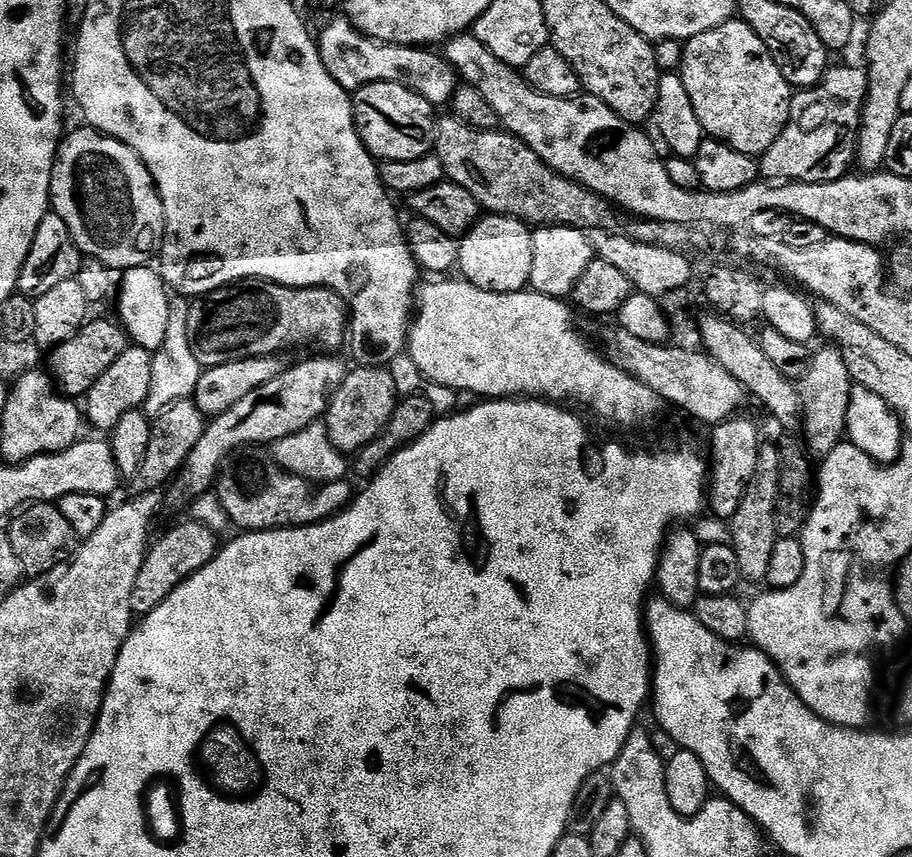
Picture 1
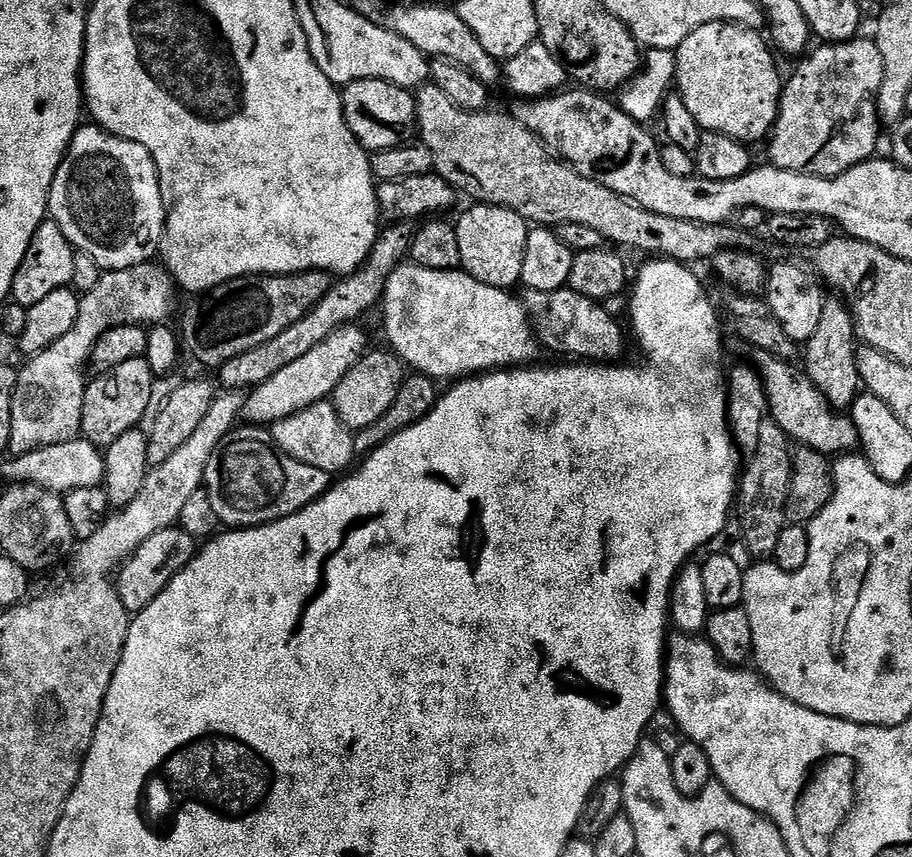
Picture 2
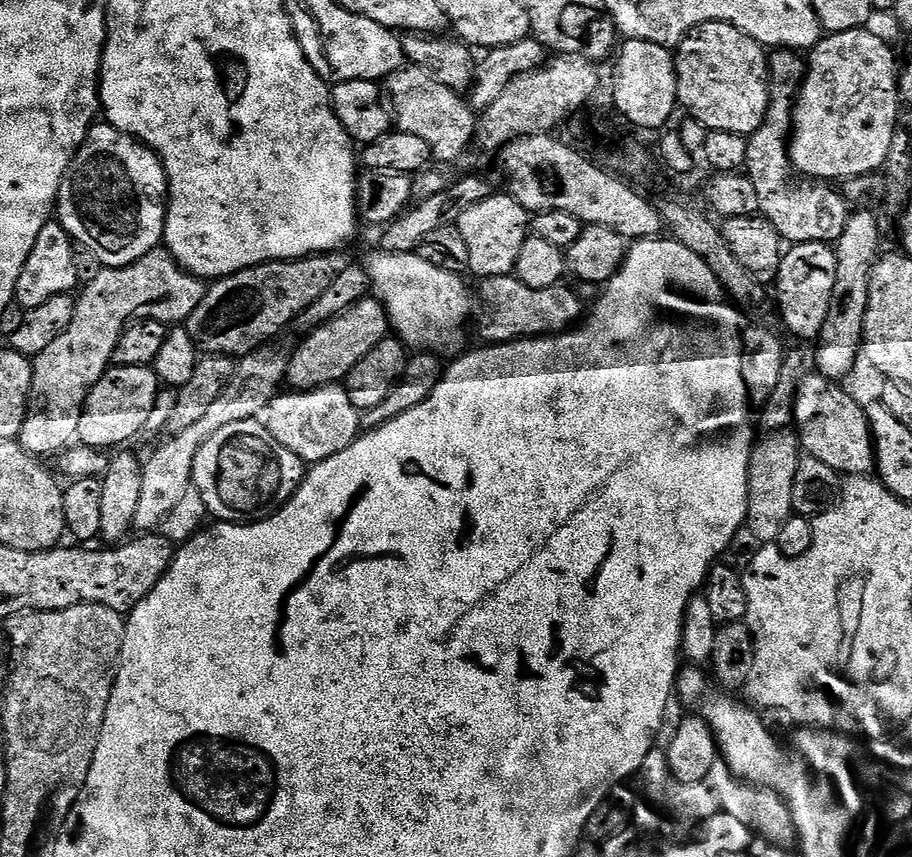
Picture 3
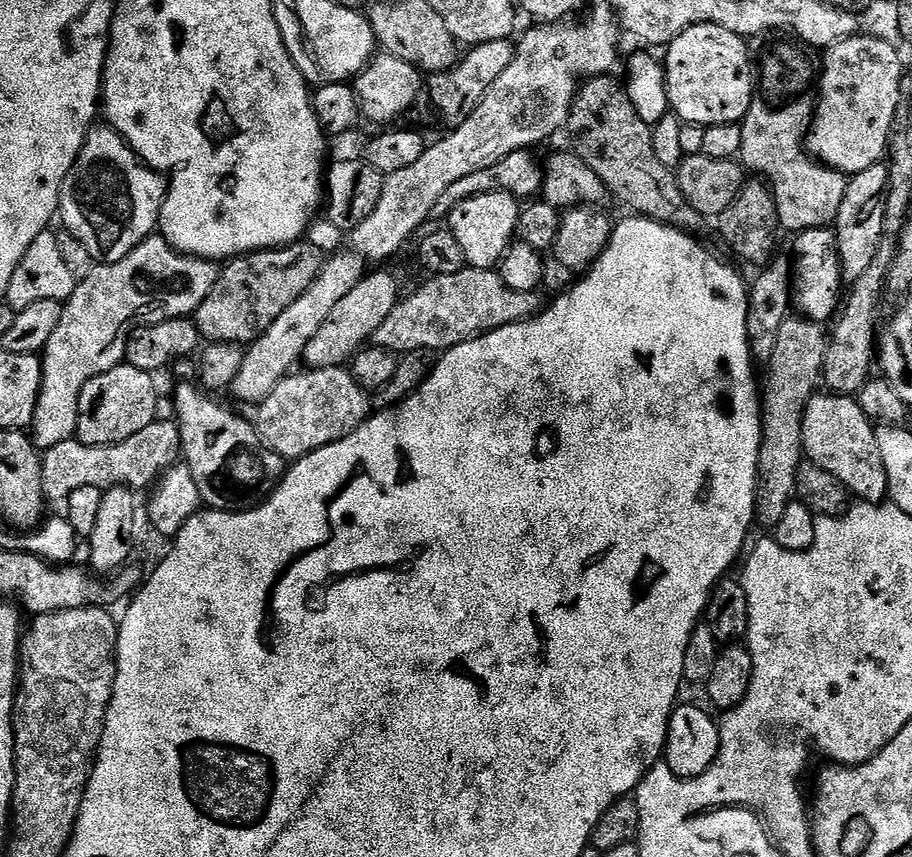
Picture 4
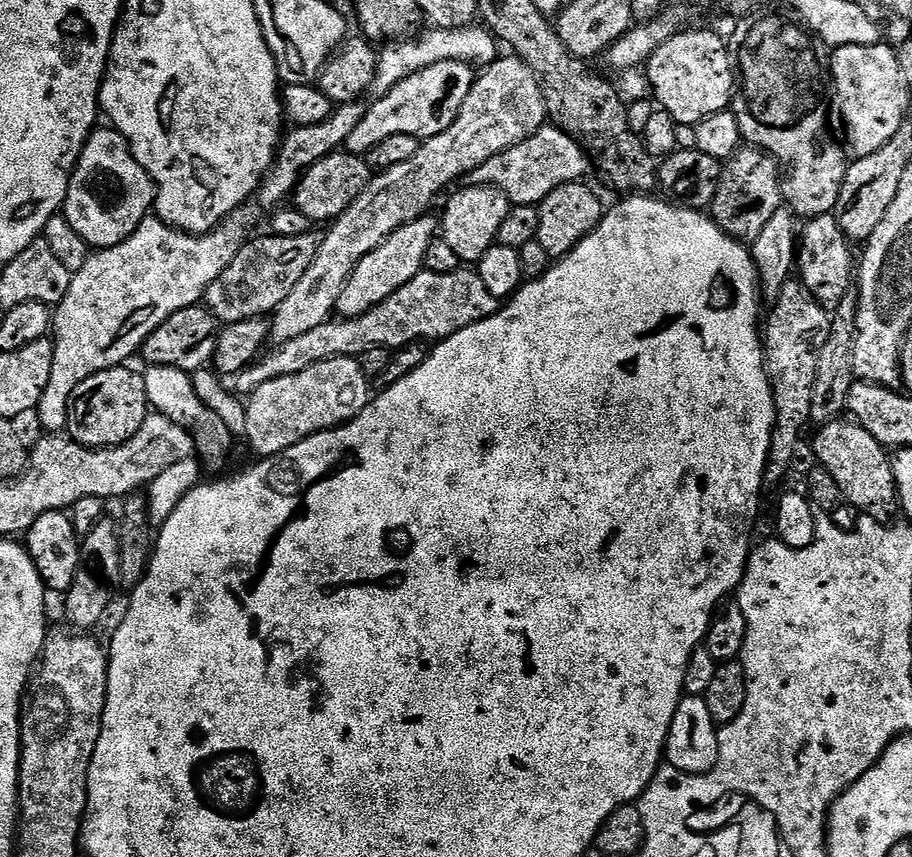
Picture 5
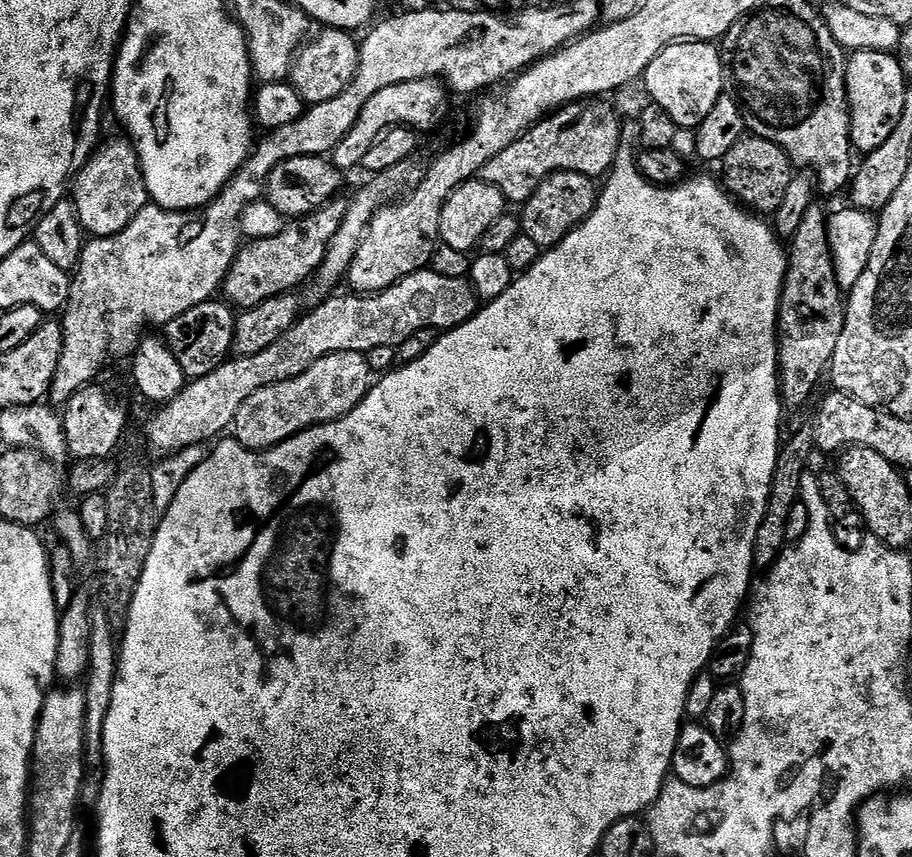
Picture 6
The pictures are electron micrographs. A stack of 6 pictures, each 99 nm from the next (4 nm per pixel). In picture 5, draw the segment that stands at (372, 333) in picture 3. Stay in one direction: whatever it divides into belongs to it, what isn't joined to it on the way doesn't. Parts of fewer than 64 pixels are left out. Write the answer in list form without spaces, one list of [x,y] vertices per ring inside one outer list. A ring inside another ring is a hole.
[[[432,214],[420,216],[414,222],[404,224],[382,246],[378,246],[358,266],[354,266],[352,277],[346,282],[346,290],[342,290],[342,298],[338,298],[336,312],[341,317],[361,316],[374,306],[386,302],[394,290],[402,290],[406,282],[410,282],[424,268],[427,247],[438,236],[438,220]]]

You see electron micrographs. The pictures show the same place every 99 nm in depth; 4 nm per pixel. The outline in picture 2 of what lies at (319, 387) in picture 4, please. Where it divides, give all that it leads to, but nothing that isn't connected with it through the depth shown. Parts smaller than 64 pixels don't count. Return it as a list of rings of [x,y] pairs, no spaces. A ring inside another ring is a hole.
[[[328,400],[306,406],[306,410],[298,410],[298,414],[276,421],[270,431],[272,440],[283,452],[290,454],[290,458],[298,458],[298,462],[306,462],[306,466],[318,466],[318,470],[344,474],[357,459],[353,429],[344,425],[342,418],[338,418],[338,410]]]

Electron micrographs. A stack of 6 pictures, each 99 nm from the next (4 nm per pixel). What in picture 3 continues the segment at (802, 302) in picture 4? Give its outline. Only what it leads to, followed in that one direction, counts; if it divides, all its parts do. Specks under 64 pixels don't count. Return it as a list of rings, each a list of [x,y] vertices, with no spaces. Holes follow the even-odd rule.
[[[806,242],[791,245],[781,255],[780,269],[776,274],[776,304],[780,307],[780,316],[784,324],[796,336],[809,342],[820,335],[822,322],[826,318],[826,310],[830,308],[830,294],[834,288],[834,270],[836,254],[831,244]]]

